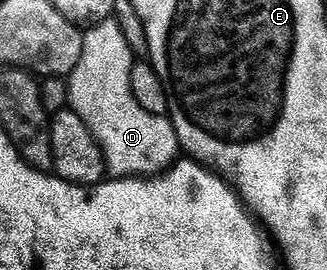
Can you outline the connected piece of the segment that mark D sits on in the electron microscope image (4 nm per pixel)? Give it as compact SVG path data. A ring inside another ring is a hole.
M115 18L102 19L85 30L82 39L80 61L74 74L69 76L64 92L68 107L75 111L84 125L91 131L92 137L104 154L107 172L113 178L153 177L169 170L180 153L175 127L165 115L149 111L134 95L132 67L134 59L130 43Z

